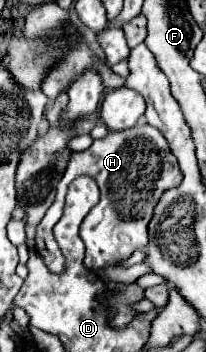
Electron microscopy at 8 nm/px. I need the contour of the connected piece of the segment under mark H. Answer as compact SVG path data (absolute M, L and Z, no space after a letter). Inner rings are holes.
M135 125L131 129L125 129L123 133L109 133L103 139L95 139L89 149L85 149L81 153L71 153L67 169L65 169L65 173L57 185L55 203L49 207L49 211L45 213L41 223L37 225L37 239L35 239L37 241L37 247L35 247L37 253L41 255L41 259L49 267L49 271L55 271L55 273L63 271L65 259L61 255L61 249L59 249L55 237L53 237L53 225L61 217L63 203L65 203L65 191L67 191L69 183L79 175L91 175L99 183L99 189L101 189L101 201L91 209L87 219L83 220L82 230L80 230L80 237L85 244L83 265L87 269L103 269L103 267L115 265L115 261L129 257L135 249L141 249L147 243L147 221L151 219L155 201L159 201L163 189L175 187L179 183L179 169L175 169L175 157L171 155L171 149L169 149L165 137L159 133L159 129L155 129L151 125Z

